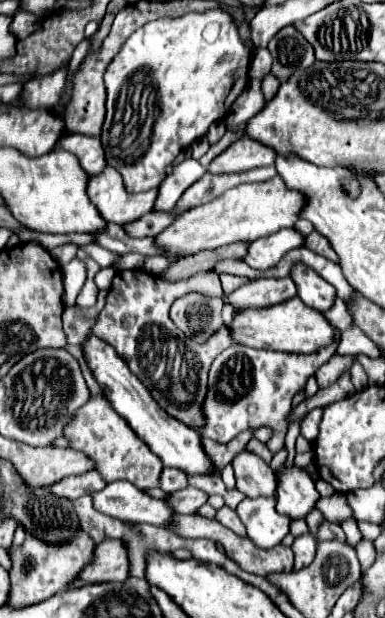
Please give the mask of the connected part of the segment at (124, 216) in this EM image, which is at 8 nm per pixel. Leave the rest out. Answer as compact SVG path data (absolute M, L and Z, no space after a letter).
M105 167L101 175L89 177L87 195L105 221L125 225L153 209L157 189L131 195L125 191L119 171L113 167Z

